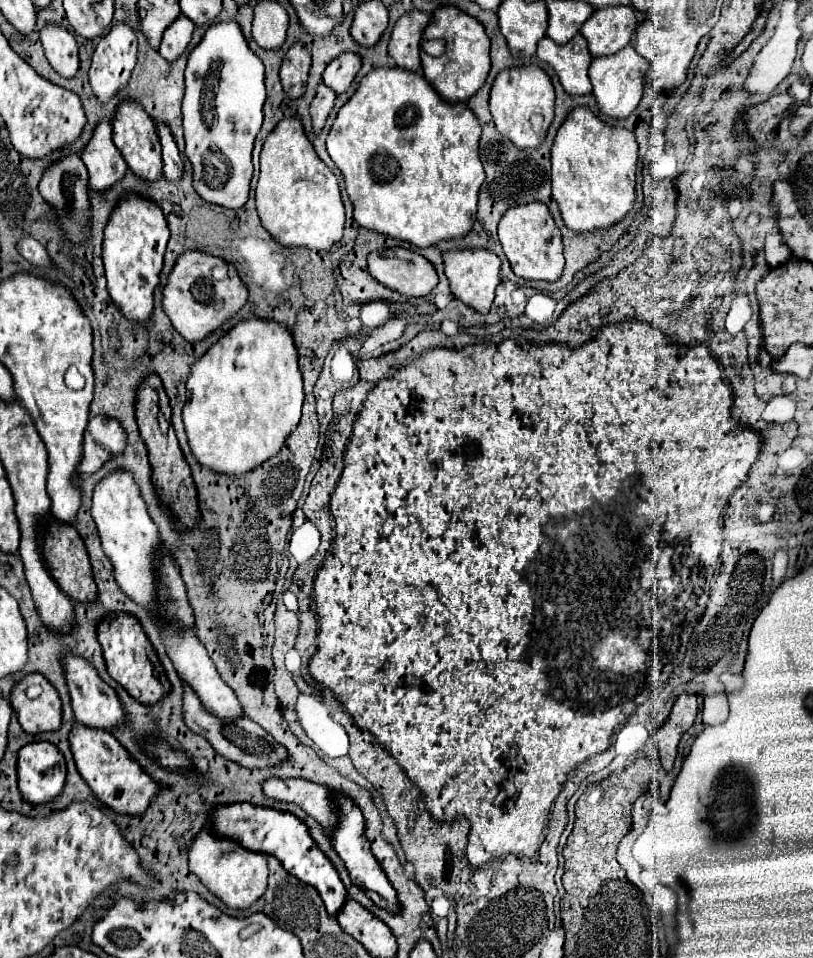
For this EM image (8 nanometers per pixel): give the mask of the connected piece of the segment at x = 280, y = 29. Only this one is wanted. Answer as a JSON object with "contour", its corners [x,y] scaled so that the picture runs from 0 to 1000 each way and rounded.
{"contour":[[[319,1],[311,20],[311,43],[323,53],[341,53],[351,45],[355,18],[338,1]]]}

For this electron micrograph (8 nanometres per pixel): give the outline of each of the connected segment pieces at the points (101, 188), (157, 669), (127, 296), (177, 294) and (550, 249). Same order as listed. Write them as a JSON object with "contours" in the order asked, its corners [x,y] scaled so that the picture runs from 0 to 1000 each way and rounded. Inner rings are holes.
{"contours":[[[[127,126],[117,135],[100,166],[109,178],[109,195],[122,204],[149,191],[156,181],[156,170],[139,149],[139,133],[134,126]]],[[[134,642],[122,652],[122,671],[127,677],[127,686],[132,692],[134,705],[159,721],[161,728],[178,736],[191,736],[203,725],[210,723],[210,713],[200,700],[198,690],[193,688],[191,677],[186,675],[181,663],[176,661],[173,652],[161,642]]],[[[159,204],[137,222],[127,252],[127,275],[132,285],[132,304],[159,335],[176,341],[186,339],[188,331],[188,304],[196,297],[196,285],[200,281],[200,266],[208,252],[205,231],[193,214],[169,204]]],[[[225,264],[225,266],[220,266],[220,270],[208,287],[208,295],[200,304],[200,323],[203,323],[205,331],[210,333],[213,341],[230,356],[247,356],[250,352],[272,343],[272,339],[277,335],[282,335],[306,312],[304,300],[289,287],[289,281],[284,277],[282,277],[282,291],[277,291],[277,293],[262,291],[260,281],[267,275],[277,277],[274,270],[255,266],[255,264]]],[[[648,212],[629,216],[614,233],[614,252],[636,289],[648,293],[688,293],[695,279],[692,256],[690,256],[690,243],[680,233],[673,214]]]]}

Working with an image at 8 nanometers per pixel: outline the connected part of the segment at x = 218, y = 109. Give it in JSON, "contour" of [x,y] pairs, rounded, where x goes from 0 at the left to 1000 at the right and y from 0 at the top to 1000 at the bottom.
{"contour":[[[284,24],[260,26],[247,45],[232,55],[228,72],[228,101],[225,101],[225,135],[228,135],[228,156],[230,166],[237,172],[237,195],[240,199],[262,214],[279,218],[294,218],[301,214],[306,204],[306,191],[311,183],[309,158],[311,149],[323,130],[323,108],[326,108],[326,89],[323,89],[326,70],[321,62],[306,51],[296,28]]]}

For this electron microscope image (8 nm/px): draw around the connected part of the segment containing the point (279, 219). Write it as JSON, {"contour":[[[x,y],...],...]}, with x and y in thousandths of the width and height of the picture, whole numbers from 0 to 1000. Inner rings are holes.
{"contour":[[[368,124],[346,126],[341,135],[326,145],[314,210],[323,237],[341,254],[351,258],[397,262],[407,260],[422,249],[424,216],[415,185],[390,164]]]}

